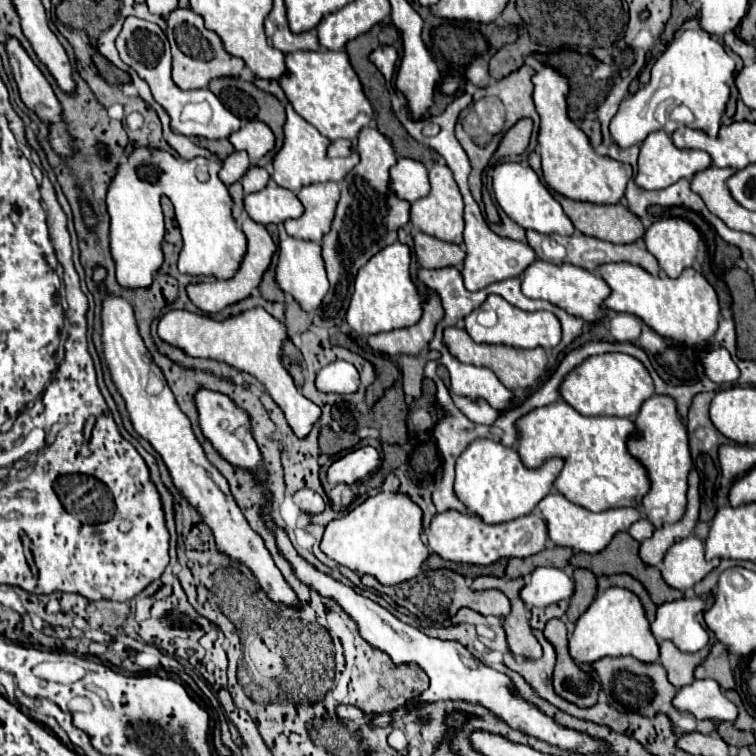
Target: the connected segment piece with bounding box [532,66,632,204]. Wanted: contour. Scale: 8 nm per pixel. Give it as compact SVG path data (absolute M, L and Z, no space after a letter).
M542 68L534 74L534 104L542 116L538 148L542 156L542 172L546 184L558 194L592 204L618 204L624 198L626 184L632 178L632 168L624 162L616 162L608 156L598 156L590 146L586 134L566 114L568 82L554 68Z

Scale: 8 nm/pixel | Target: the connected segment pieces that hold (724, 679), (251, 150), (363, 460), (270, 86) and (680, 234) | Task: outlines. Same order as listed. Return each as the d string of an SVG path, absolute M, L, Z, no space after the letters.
M716 642L712 646L708 660L696 668L696 678L712 678L720 684L722 690L734 688L734 676L732 676L732 670L730 670L728 648L724 644Z
M246 122L238 132L230 136L230 142L236 150L248 152L252 164L256 164L264 154L268 154L274 148L274 134L264 122Z
M372 446L356 448L342 458L338 458L328 468L328 482L330 484L352 484L358 478L364 478L370 468L378 468L380 456Z
M256 78L256 86L262 88L262 90L266 90L266 92L270 92L270 94L274 94L276 98L284 100L284 94L282 94L282 88L280 88L278 82L268 82L268 80L258 80Z
M666 218L652 224L644 234L644 244L656 256L666 276L676 278L684 268L690 268L698 254L700 234L682 218Z

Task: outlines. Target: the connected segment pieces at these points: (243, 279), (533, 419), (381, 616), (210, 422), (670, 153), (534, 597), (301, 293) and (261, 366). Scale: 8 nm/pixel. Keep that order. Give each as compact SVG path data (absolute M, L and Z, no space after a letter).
M250 218L242 224L242 230L244 230L244 234L246 234L246 238L248 238L248 252L246 252L246 256L244 256L244 260L242 260L242 266L240 266L240 270L236 272L236 276L234 276L232 280L214 280L214 282L200 282L200 284L188 286L188 298L190 298L190 300L196 304L196 308L202 310L204 314L218 314L218 312L222 312L224 308L228 308L228 306L232 306L232 304L236 304L236 302L248 298L248 296L252 294L252 290L258 288L258 284L260 284L264 272L266 272L266 270L270 268L270 264L272 264L272 256L274 256L274 252L276 252L276 244L274 244L272 236L268 234L268 230L266 230L262 224L258 224L258 222L250 220Z
M562 400L522 416L516 426L520 432L518 452L528 468L538 468L552 456L566 460L554 486L578 506L592 512L622 506L638 508L650 490L646 468L628 452L628 438L636 434L636 426L630 418L582 416Z
M268 508L262 510L262 518L266 522L268 528L274 530L276 534L276 542L278 542L278 548L280 552L286 556L286 560L294 566L294 572L296 576L308 584L310 588L314 588L316 592L320 592L322 596L326 598L334 598L358 624L360 628L360 634L366 642L370 642L374 648L378 650L384 650L396 664L404 664L404 662L414 662L418 664L420 668L424 668L424 672L428 674L430 678L430 688L426 692L422 692L418 698L414 698L410 704L406 706L400 706L400 708L394 708L390 710L390 716L392 718L400 718L408 712L412 712L418 702L424 702L424 704L432 704L432 702L438 702L438 700L464 700L464 702L476 702L476 704L482 704L486 706L490 712L494 712L498 718L502 718L506 724L510 724L512 728L516 730L522 730L530 736L536 736L552 746L558 746L558 748L566 748L566 750L574 750L574 752L580 752L580 754L598 754L598 752L604 752L606 750L606 744L596 740L596 738L590 738L588 734L582 734L582 732L574 732L574 730L568 730L560 724L556 724L552 718L548 718L546 714L542 714L536 706L532 706L530 702L522 700L514 690L512 690L512 682L508 680L506 674L502 672L496 672L488 666L484 666L478 658L474 658L462 644L458 642L444 642L444 640L436 640L436 638L430 638L426 634L422 634L418 628L410 626L410 624L404 624L400 622L394 614L390 614L386 608L382 608L380 604L372 602L370 598L364 598L360 594L356 594L352 588L340 584L338 580L318 572L314 566L310 566L304 558L298 556L298 552L292 548L286 532L278 526L274 526L270 514L268 514Z
M200 390L196 394L196 406L198 406L198 414L200 414L200 428L204 432L204 436L212 442L212 446L234 466L242 466L242 468L250 468L256 470L256 478L260 482L266 480L266 472L262 468L262 456L260 450L252 438L252 430L250 430L250 418L244 410L240 410L228 396L220 394L220 392L212 392L212 390Z
M652 132L640 146L636 184L644 190L662 190L662 188L672 186L680 178L690 180L696 172L708 168L710 164L712 164L712 158L706 152L702 152L702 150L680 150L672 144L672 140L666 132Z
M536 568L520 596L528 608L544 608L568 600L574 592L574 580L560 568Z
M292 236L282 238L280 246L278 246L276 282L280 284L280 288L286 294L290 294L290 296L296 298L296 302L302 306L304 312L316 310L322 304L322 300L328 294L328 290L330 290L320 244L308 242L308 240L298 240L298 238L292 238Z
M264 308L246 310L228 320L214 320L210 316L192 314L186 310L172 310L158 322L158 336L166 344L180 348L188 356L224 362L228 366L234 366L242 372L252 374L258 382L264 384L266 392L282 408L288 426L292 428L292 432L298 438L308 436L312 426L320 420L320 414L322 414L320 408L300 394L300 390L294 386L290 374L282 366L280 350L282 350L282 342L286 340L286 330Z

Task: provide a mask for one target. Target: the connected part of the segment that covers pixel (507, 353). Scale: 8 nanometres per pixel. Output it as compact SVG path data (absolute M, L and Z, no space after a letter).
M448 328L444 330L444 342L452 356L456 356L464 364L474 364L474 366L486 366L490 368L498 380L510 388L510 390L528 390L538 382L538 378L544 374L548 366L548 356L544 348L532 348L532 350L522 350L522 348L512 348L512 346L502 346L502 344L476 344L466 330L460 328Z

